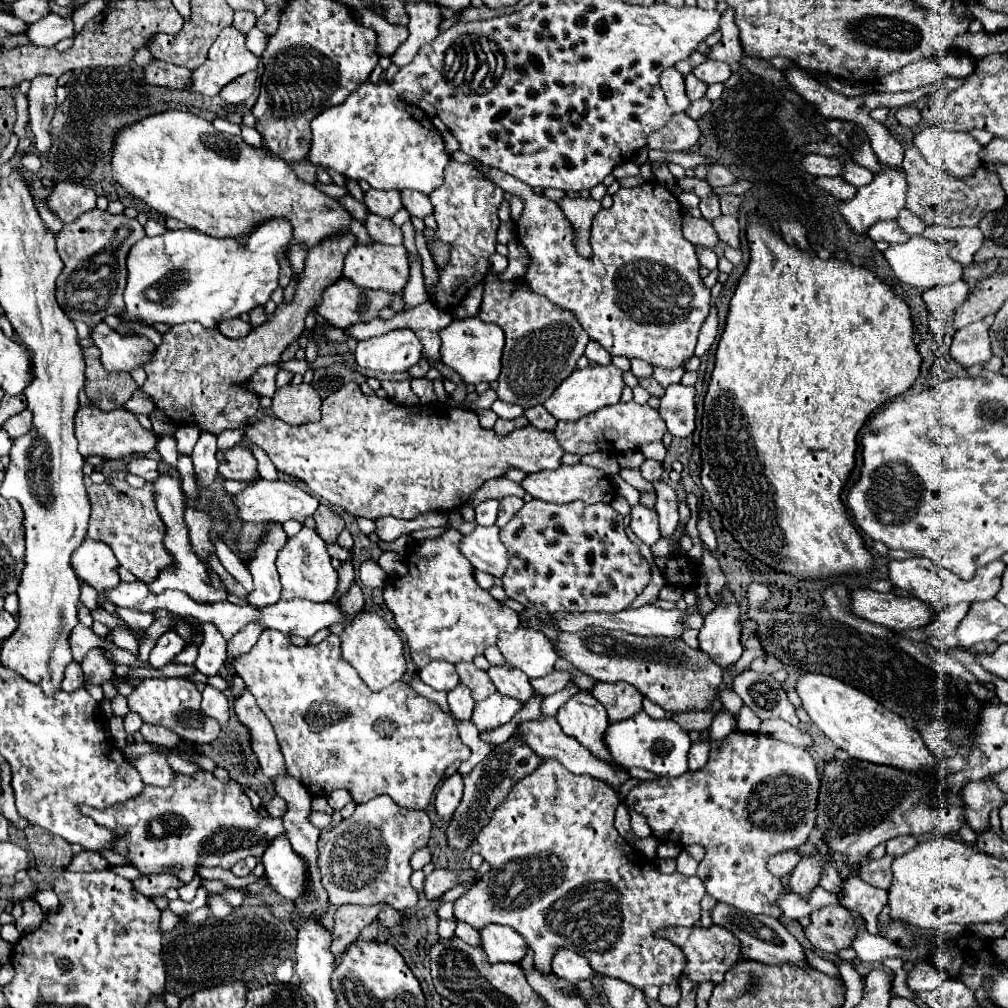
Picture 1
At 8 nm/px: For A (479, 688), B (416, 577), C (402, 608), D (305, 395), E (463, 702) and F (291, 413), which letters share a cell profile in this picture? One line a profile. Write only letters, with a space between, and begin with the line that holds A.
A
B C
D F
E

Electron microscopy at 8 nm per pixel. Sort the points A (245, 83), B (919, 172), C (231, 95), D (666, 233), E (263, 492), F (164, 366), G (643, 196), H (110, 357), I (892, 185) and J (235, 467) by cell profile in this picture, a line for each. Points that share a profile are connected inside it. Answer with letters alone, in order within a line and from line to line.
A C
B
D G
E
F
H
I
J

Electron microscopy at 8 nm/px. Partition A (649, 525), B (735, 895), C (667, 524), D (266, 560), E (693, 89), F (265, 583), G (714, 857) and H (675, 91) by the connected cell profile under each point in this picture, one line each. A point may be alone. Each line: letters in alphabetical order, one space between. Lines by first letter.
A
B G
C
D F
E
H

